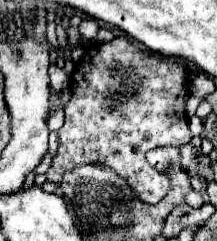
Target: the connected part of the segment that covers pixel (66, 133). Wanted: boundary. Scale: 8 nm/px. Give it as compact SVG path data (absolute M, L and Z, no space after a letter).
M116 37L108 43L100 43L90 49L90 57L82 57L82 63L76 67L74 77L70 79L72 99L66 103L64 113L66 121L58 131L58 153L52 159L50 169L46 171L46 181L60 185L60 179L66 171L82 163L102 163L112 167L120 177L128 179L132 189L146 203L158 203L170 191L170 179L164 173L158 173L146 163L146 153L164 145L182 145L192 139L186 119L186 99L188 99L188 69L182 61L164 59L148 51L142 43L134 43L126 37Z

